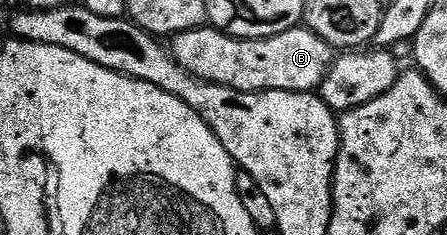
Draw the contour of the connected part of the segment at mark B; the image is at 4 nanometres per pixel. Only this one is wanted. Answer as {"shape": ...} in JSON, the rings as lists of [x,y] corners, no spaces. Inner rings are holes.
{"shape":[[[201,27],[175,34],[171,38],[170,48],[176,62],[198,79],[243,93],[261,93],[267,89],[290,91],[294,95],[311,93],[319,90],[334,60],[333,46],[327,45],[307,27],[297,27],[253,41],[231,37],[219,29]]]}

